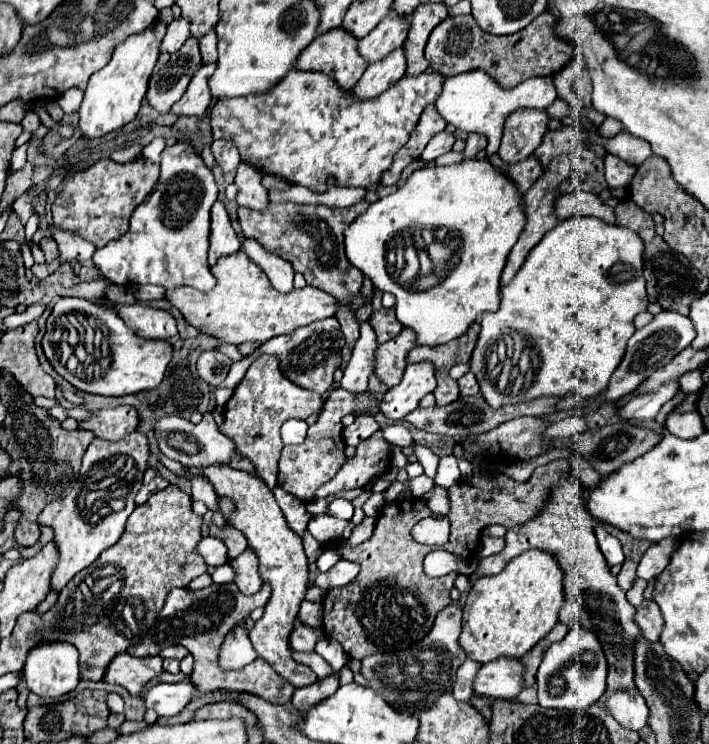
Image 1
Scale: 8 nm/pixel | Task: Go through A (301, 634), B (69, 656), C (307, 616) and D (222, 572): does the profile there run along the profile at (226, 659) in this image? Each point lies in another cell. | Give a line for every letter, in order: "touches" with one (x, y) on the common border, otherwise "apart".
A: apart
B: apart
C: apart
D: apart

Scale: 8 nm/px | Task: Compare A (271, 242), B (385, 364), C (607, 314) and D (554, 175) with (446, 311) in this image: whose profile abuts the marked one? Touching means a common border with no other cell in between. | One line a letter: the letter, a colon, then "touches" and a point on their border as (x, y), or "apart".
A: touches (344, 244)
B: touches (413, 334)
C: touches (492, 311)
D: touches (516, 240)

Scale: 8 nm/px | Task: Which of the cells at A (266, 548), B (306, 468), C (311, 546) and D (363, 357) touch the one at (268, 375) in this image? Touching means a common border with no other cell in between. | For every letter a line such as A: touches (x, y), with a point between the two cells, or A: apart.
A: touches (264, 483)
B: touches (277, 464)
C: apart
D: apart

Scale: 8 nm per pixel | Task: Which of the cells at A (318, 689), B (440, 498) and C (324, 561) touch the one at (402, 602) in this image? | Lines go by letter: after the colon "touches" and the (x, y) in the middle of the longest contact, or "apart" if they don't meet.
A: apart
B: touches (427, 505)
C: touches (336, 552)

